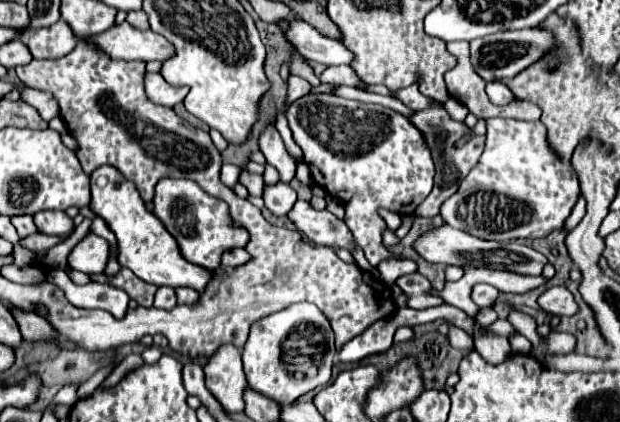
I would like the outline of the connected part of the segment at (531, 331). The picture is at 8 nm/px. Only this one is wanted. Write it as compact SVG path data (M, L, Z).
M509 311L509 323L515 327L515 331L519 331L519 333L523 333L533 345L539 345L541 341L543 341L543 337L539 337L537 335L537 331L535 331L535 327L537 327L537 323L529 317L529 315L525 315L525 313L519 313L519 311Z

